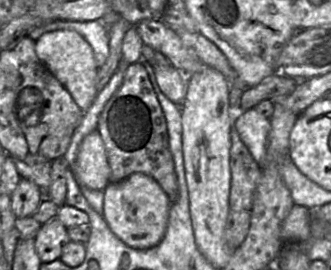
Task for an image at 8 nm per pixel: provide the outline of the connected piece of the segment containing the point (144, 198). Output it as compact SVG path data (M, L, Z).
M134 173L120 182L110 182L103 191L103 218L122 242L141 250L160 243L166 231L171 201L156 180Z

